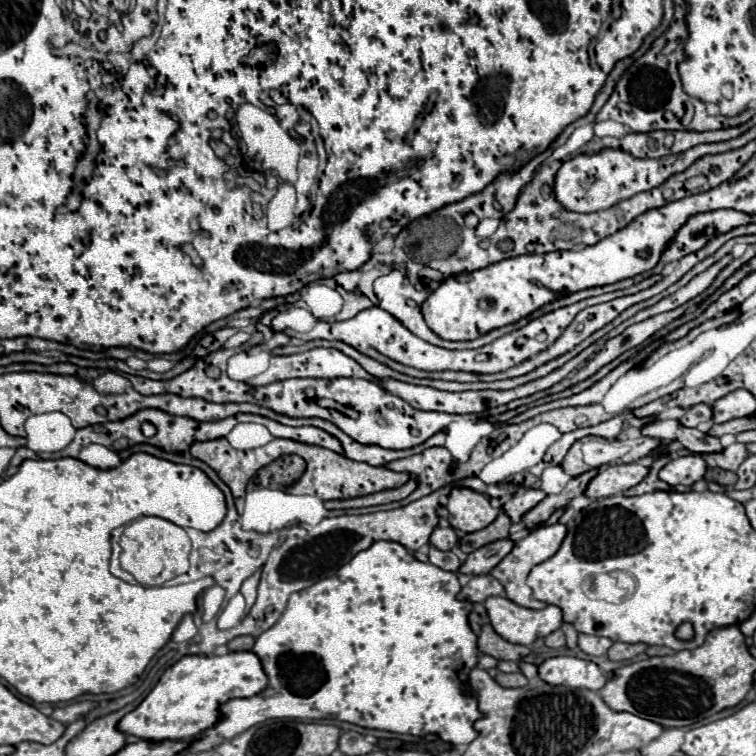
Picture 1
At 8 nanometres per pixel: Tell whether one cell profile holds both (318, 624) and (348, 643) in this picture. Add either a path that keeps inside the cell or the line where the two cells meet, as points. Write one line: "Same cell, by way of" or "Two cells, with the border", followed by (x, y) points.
Same cell, by way of (337, 626)

